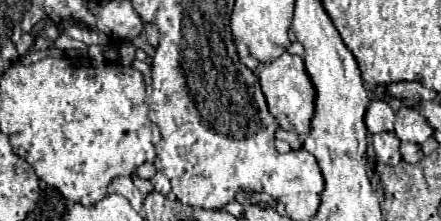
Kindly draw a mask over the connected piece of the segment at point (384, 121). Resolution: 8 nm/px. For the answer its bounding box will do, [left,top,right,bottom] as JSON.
[366,101,394,133]

